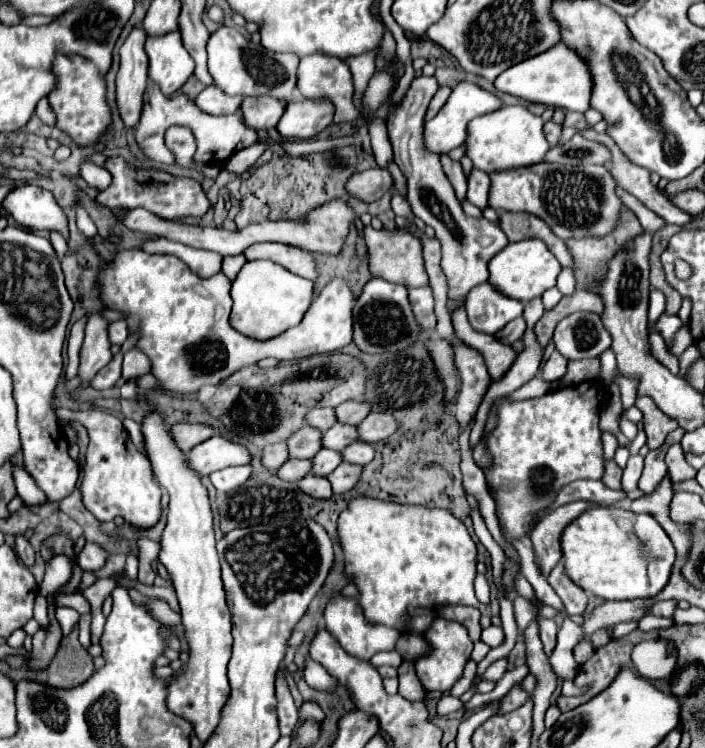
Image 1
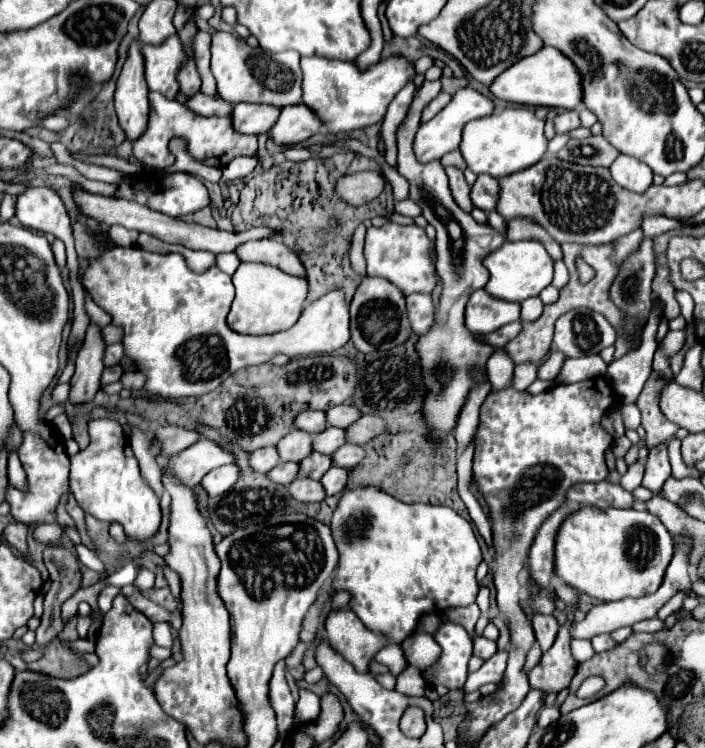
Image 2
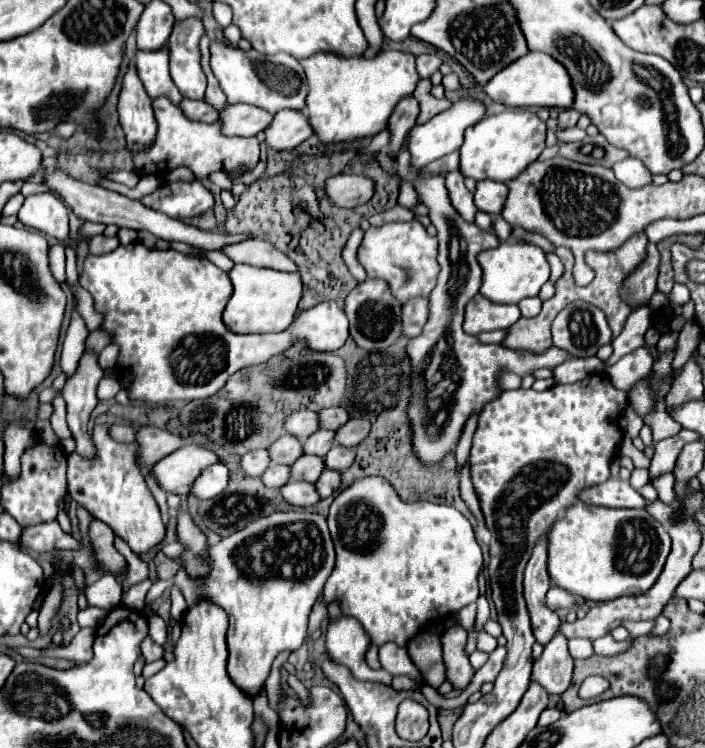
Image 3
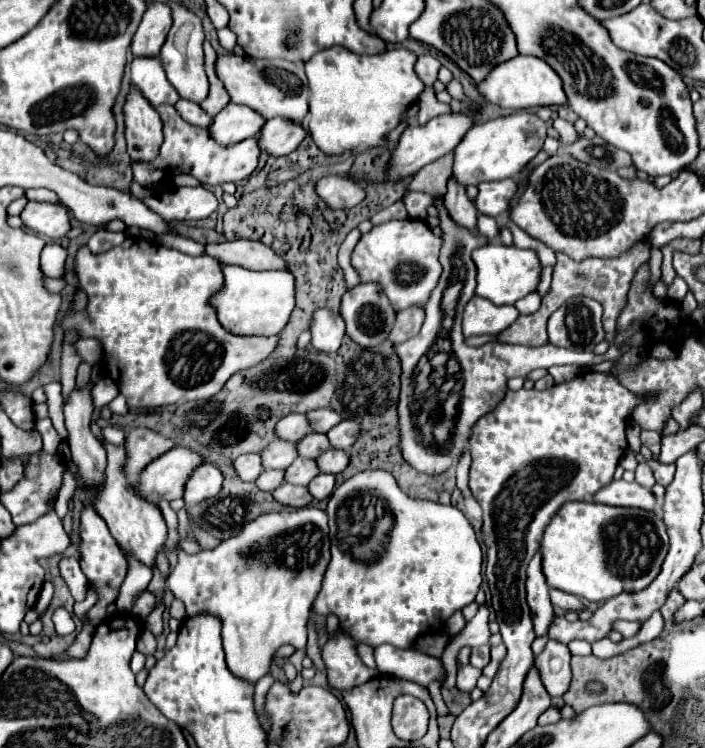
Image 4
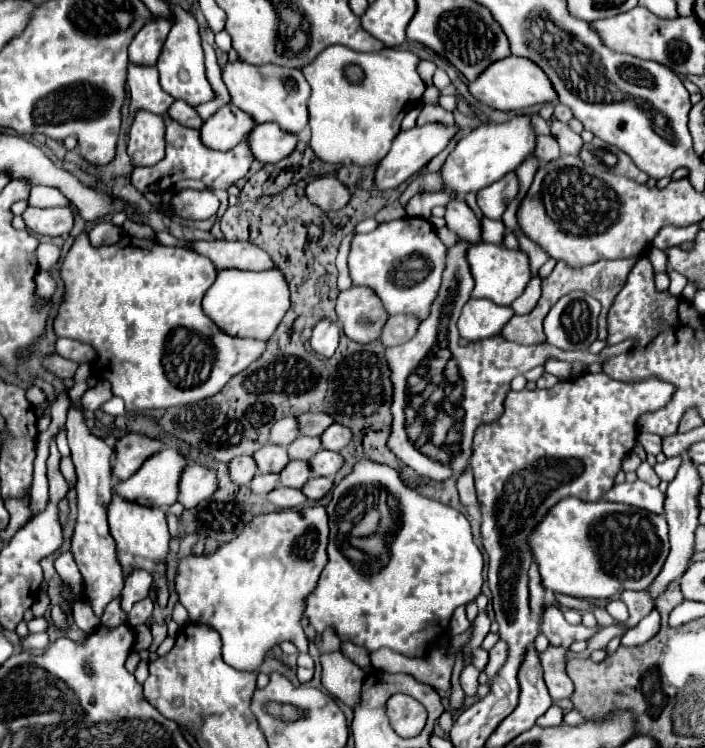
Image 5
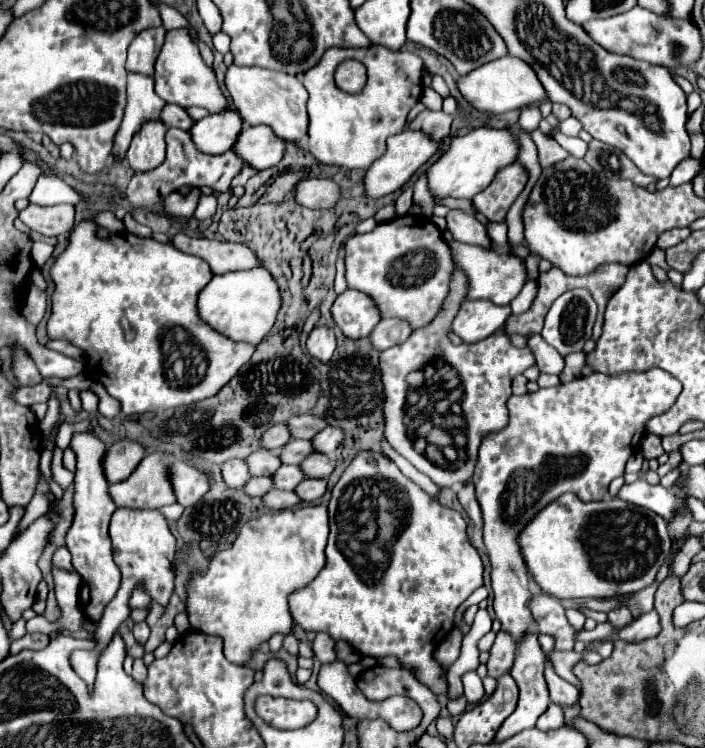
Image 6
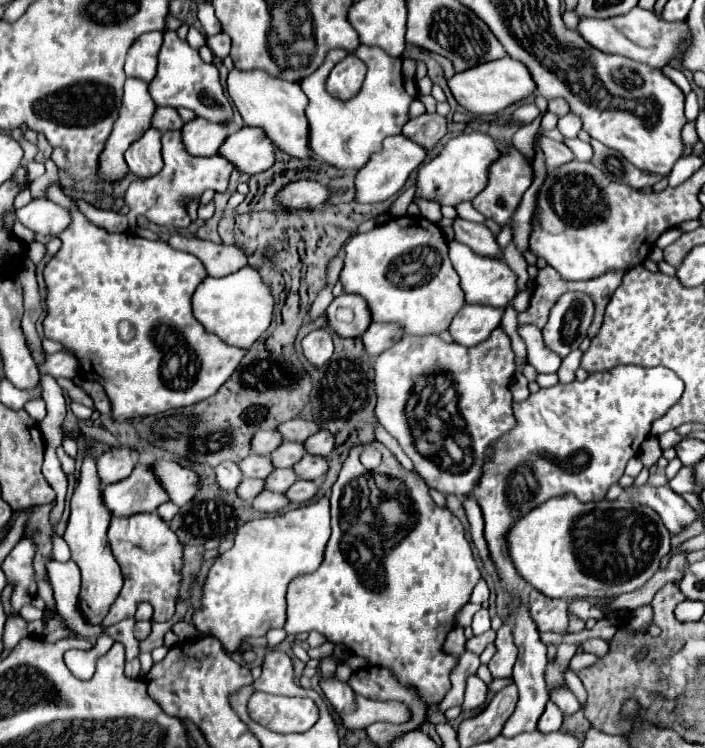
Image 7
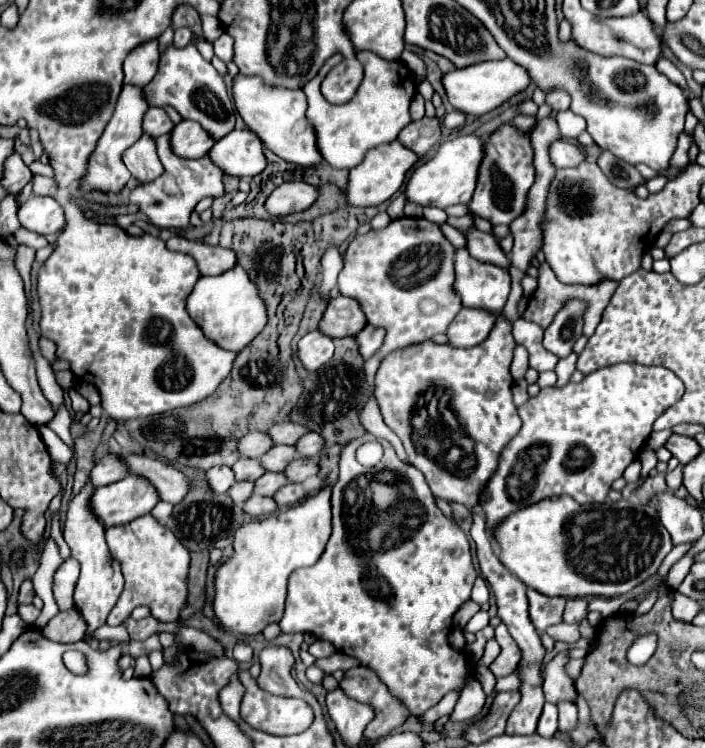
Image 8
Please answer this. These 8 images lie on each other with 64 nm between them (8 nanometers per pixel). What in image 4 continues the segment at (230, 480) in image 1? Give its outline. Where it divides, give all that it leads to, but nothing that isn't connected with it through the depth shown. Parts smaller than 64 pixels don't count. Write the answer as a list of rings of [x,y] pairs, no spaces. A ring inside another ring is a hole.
[[[202,464],[192,474],[192,480],[188,480],[186,484],[186,492],[184,492],[186,506],[192,506],[216,496],[222,490],[222,482],[224,482],[224,474],[218,466]]]

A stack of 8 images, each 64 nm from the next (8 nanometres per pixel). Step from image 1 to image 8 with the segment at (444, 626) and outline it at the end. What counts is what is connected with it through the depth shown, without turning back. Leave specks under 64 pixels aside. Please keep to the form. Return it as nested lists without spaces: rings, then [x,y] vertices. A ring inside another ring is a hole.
[[[472,676],[472,678],[466,682],[466,686],[464,686],[464,690],[462,690],[462,694],[460,694],[460,700],[458,700],[458,704],[456,704],[450,720],[462,722],[462,720],[474,718],[474,716],[482,710],[484,702],[486,702],[486,694],[484,694],[484,690],[482,690],[482,684]]]

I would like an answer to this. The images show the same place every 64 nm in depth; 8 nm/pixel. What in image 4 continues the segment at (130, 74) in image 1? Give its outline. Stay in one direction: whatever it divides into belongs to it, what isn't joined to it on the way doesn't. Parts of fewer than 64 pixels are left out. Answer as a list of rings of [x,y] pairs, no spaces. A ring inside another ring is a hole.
[[[130,84],[130,92],[124,104],[124,122],[126,122],[126,142],[128,154],[132,160],[152,160],[160,148],[160,116],[144,100],[140,88]]]

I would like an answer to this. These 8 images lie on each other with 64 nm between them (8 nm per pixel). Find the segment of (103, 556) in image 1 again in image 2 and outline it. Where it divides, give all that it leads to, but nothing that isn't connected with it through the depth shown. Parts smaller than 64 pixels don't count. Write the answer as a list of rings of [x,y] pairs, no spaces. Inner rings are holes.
[[[83,544],[75,545],[76,552],[81,560],[81,562],[88,568],[95,570],[99,573],[104,572],[104,565],[98,558],[95,551],[88,548]]]

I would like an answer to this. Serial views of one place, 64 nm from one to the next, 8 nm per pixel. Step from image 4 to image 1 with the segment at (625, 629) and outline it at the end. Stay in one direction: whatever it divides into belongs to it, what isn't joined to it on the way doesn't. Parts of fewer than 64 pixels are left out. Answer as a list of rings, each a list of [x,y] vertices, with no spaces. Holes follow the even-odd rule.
[[[646,614],[646,616],[642,616],[638,628],[640,628],[640,630],[656,630],[656,628],[672,626],[672,624],[674,624],[674,618],[672,618],[672,616],[668,616],[668,618],[658,618],[658,616]]]

